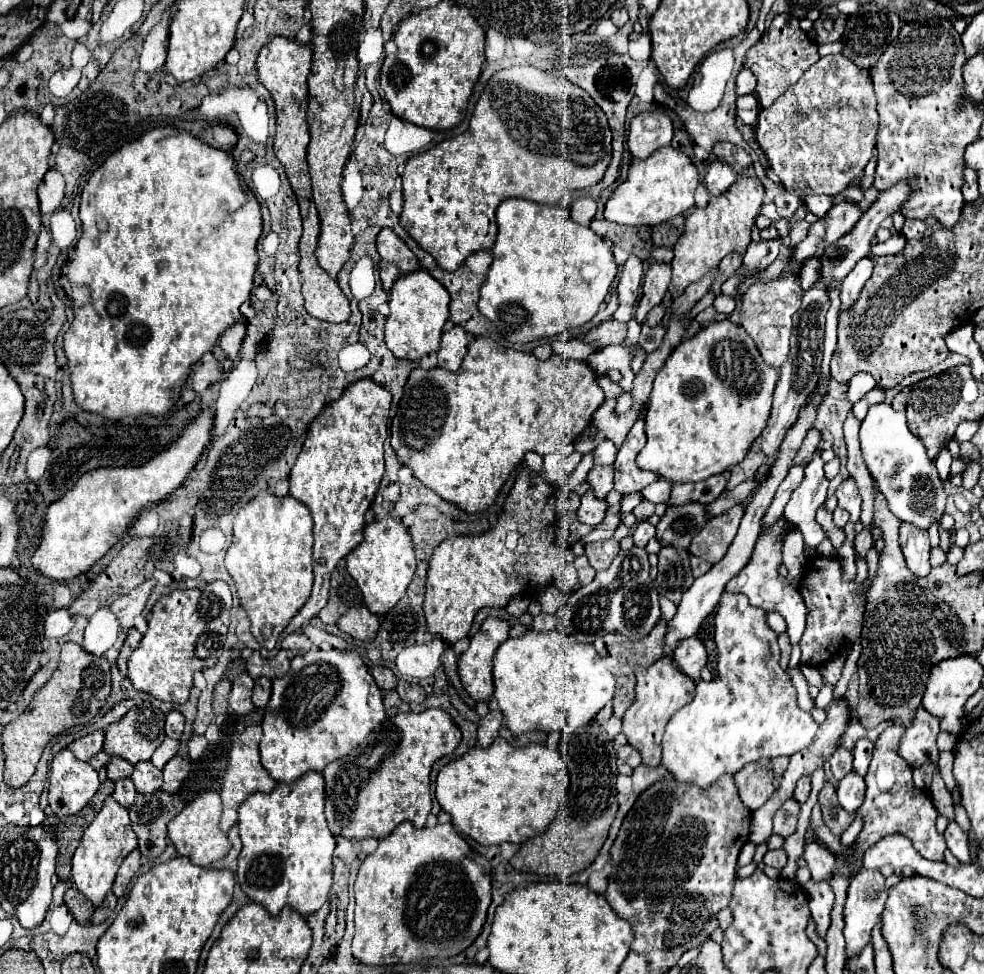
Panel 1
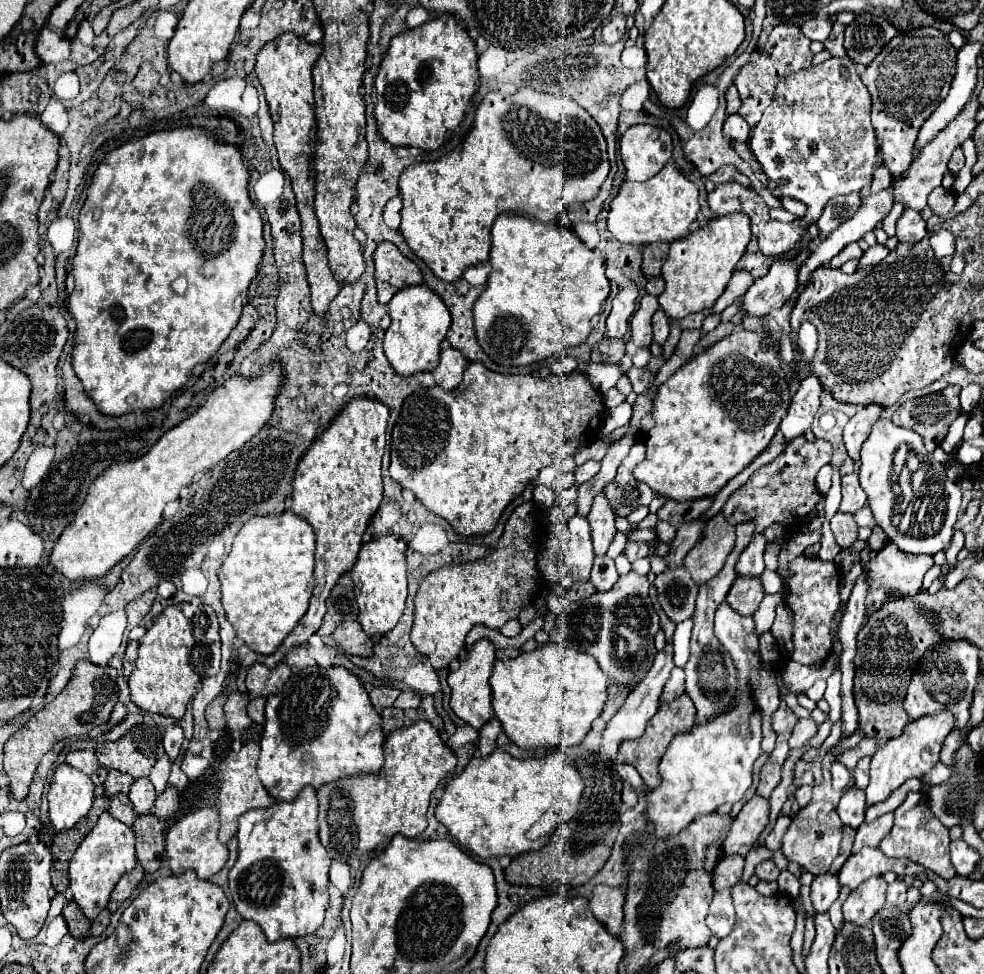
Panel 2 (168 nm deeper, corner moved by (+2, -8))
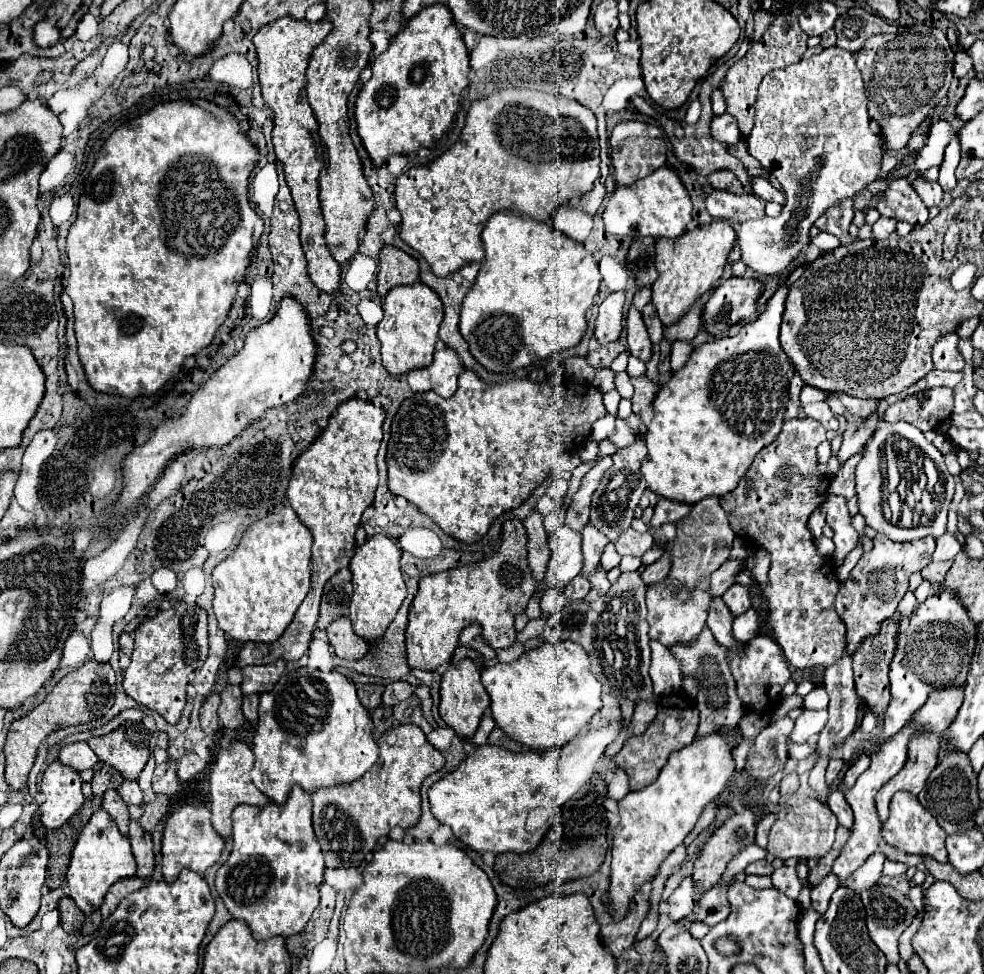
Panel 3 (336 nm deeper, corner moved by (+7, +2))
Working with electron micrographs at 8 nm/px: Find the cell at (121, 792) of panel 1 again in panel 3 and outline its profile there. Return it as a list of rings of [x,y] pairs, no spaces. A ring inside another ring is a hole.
[[[108,789],[108,791],[104,793],[102,807],[104,807],[104,809],[108,811],[108,815],[116,821],[120,833],[122,833],[122,835],[128,835],[128,821],[130,821],[128,807],[126,807],[126,803],[122,801],[122,797],[118,795],[116,789]]]

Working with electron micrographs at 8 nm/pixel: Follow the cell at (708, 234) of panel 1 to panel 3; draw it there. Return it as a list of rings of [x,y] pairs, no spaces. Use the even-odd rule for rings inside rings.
[[[716,219],[708,225],[696,227],[694,231],[686,231],[674,241],[664,237],[656,241],[656,269],[660,275],[652,285],[652,303],[664,325],[676,323],[702,293],[708,293],[714,287],[714,283],[722,277],[734,239],[736,231],[732,223]]]

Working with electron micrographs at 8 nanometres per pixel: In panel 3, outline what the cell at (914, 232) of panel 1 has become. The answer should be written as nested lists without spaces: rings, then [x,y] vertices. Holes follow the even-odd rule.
[[[894,179],[884,191],[876,209],[882,217],[894,217],[898,221],[910,223],[912,227],[922,227],[928,221],[928,207],[906,183],[906,179]]]

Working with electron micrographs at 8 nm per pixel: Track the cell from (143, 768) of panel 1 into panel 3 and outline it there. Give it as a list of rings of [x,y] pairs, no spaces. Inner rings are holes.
[[[124,781],[120,787],[118,787],[118,793],[120,797],[124,799],[126,805],[142,805],[144,803],[144,793],[138,785],[138,781]]]

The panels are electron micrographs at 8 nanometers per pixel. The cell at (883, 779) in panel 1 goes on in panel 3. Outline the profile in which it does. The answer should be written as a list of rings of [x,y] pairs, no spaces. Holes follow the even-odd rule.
[[[898,791],[894,797],[892,797],[892,803],[890,803],[890,817],[888,821],[884,823],[882,827],[882,839],[892,845],[892,847],[898,847],[906,853],[916,853],[916,855],[926,855],[926,857],[932,857],[940,863],[946,863],[948,861],[948,853],[946,853],[946,847],[944,847],[944,839],[946,839],[946,831],[938,825],[938,821],[934,819],[934,815],[930,811],[926,811],[920,801],[912,795],[912,793],[902,793]]]

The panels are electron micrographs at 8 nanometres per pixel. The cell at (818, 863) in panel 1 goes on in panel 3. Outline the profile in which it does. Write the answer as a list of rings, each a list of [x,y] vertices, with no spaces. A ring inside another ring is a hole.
[[[832,873],[826,875],[818,885],[812,887],[812,907],[818,911],[818,913],[824,913],[828,909],[828,903],[830,903],[830,897],[832,893],[840,887],[840,879],[834,877]]]

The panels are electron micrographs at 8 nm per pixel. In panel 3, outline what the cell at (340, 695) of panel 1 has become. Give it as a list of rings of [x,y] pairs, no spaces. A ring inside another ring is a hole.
[[[300,667],[284,673],[270,693],[260,695],[260,719],[254,735],[254,785],[268,795],[274,803],[284,803],[292,785],[302,785],[308,793],[328,785],[352,783],[360,779],[378,759],[378,745],[374,735],[374,725],[368,709],[356,697],[356,685],[346,679],[340,671],[312,671],[310,667]]]

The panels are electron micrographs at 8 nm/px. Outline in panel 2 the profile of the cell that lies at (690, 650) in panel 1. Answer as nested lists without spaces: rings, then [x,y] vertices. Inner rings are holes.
[[[675,669],[671,671],[671,677],[667,679],[665,687],[663,687],[663,693],[659,697],[659,703],[671,703],[675,701],[677,697],[681,697],[685,693],[685,687],[683,687],[683,669]]]

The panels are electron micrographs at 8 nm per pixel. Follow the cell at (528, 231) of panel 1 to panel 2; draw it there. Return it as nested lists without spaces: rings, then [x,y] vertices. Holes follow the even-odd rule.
[[[515,213],[499,215],[491,229],[491,265],[487,287],[473,305],[473,323],[481,349],[501,367],[531,365],[585,343],[593,329],[591,319],[601,313],[601,305],[609,297],[603,259],[559,223],[539,223]]]

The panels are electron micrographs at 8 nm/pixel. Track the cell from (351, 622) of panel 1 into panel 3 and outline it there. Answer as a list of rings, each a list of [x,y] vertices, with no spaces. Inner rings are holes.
[[[340,617],[336,621],[332,621],[326,629],[330,645],[334,647],[338,657],[344,659],[362,659],[368,651],[368,643],[362,641],[362,637],[358,637],[352,629],[352,623],[348,617]]]

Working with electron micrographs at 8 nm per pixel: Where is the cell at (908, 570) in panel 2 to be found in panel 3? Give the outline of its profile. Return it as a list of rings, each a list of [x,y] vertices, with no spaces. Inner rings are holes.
[[[880,533],[874,537],[874,549],[860,557],[860,561],[850,571],[848,581],[838,591],[836,597],[836,613],[840,615],[840,619],[848,629],[846,637],[848,637],[850,653],[856,651],[856,647],[864,637],[878,633],[878,623],[890,617],[890,613],[894,613],[900,599],[908,591],[910,575],[914,571],[924,569],[932,561],[934,549],[936,549],[936,541],[932,537],[910,543],[896,543]]]

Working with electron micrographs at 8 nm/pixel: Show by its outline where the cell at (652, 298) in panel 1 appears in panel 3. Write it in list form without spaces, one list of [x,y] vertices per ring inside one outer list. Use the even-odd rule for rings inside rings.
[[[634,305],[628,309],[626,331],[628,331],[628,349],[632,351],[634,357],[638,357],[646,363],[650,359],[650,353],[652,353],[652,341],[646,333],[646,325],[640,317],[640,311]]]

